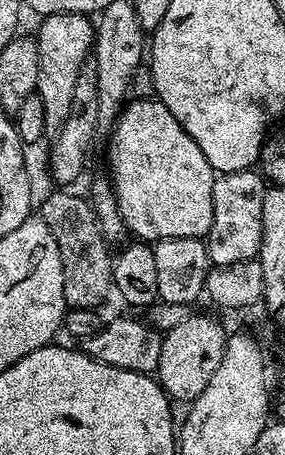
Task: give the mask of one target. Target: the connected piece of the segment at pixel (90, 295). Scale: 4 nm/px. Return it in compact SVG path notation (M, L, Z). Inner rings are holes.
M57 190L61 192L53 192L45 201L40 201L39 215L43 222L47 222L47 226L51 230L51 234L55 234L55 242L59 246L59 258L63 262L63 298L69 308L91 308L100 309L101 303L108 298L109 292L114 291L113 286L113 257L114 249L111 242L103 234L99 218L95 214L92 203L88 199L85 200L81 196L76 196L73 190Z

